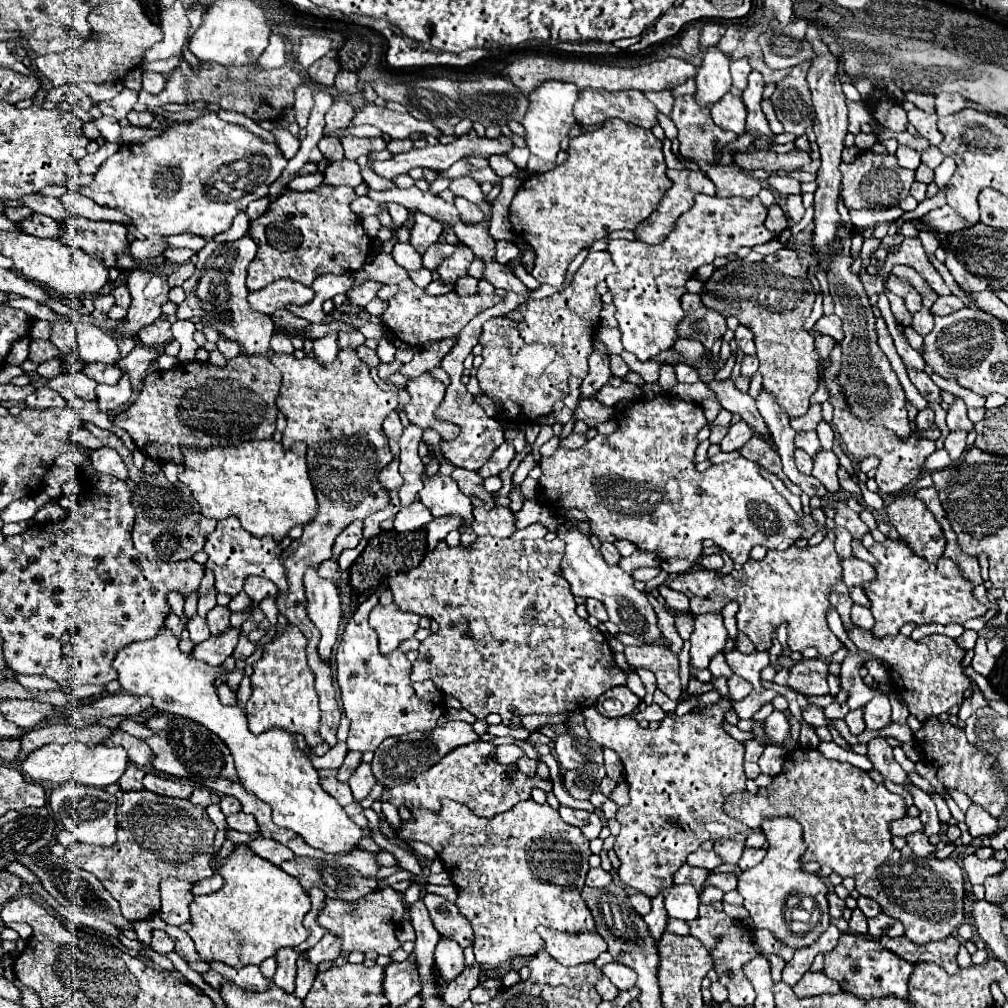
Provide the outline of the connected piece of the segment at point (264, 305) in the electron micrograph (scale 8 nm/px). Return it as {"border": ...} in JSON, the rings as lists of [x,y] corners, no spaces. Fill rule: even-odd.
{"border":[[[279,278],[277,282],[257,290],[257,292],[249,292],[249,304],[253,310],[263,312],[263,314],[273,314],[277,310],[287,310],[291,304],[303,306],[307,302],[313,300],[313,290],[287,280],[287,278]]]}

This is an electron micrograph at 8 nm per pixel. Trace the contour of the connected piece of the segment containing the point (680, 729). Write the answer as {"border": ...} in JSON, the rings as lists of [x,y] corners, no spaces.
{"border":[[[721,698],[717,704],[707,704],[705,708],[687,712],[685,716],[667,714],[657,730],[641,728],[631,716],[605,718],[593,706],[589,710],[583,710],[589,736],[597,744],[613,748],[625,764],[625,780],[629,784],[631,802],[617,810],[617,820],[621,824],[621,832],[615,840],[615,852],[621,858],[621,868],[617,872],[625,886],[635,888],[649,898],[655,898],[659,892],[673,888],[673,872],[679,870],[679,866],[685,864],[687,856],[705,840],[739,838],[745,846],[751,848],[761,848],[765,844],[763,834],[751,834],[749,828],[745,832],[745,828],[737,820],[729,818],[723,812],[725,798],[733,792],[745,792],[747,782],[747,776],[743,772],[745,746],[723,730],[725,714],[729,710],[727,706],[731,706],[731,700]]]}

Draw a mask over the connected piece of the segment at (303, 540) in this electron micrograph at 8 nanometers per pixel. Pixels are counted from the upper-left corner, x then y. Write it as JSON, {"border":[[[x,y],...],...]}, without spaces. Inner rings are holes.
{"border":[[[341,350],[339,356],[337,356],[337,360],[333,364],[327,364],[327,366],[319,364],[315,358],[307,358],[305,356],[305,358],[297,360],[291,354],[289,356],[287,354],[283,354],[283,356],[271,354],[271,362],[283,374],[283,384],[281,384],[281,394],[277,398],[277,408],[279,408],[279,412],[285,414],[287,428],[283,432],[283,442],[281,444],[283,444],[283,448],[291,448],[295,442],[303,440],[309,446],[309,450],[307,450],[307,468],[309,468],[309,476],[311,476],[311,482],[313,482],[315,492],[317,492],[317,500],[319,500],[319,512],[313,518],[313,522],[307,524],[303,528],[303,536],[299,540],[293,540],[291,546],[279,556],[279,562],[285,566],[285,572],[287,572],[289,590],[287,590],[287,594],[279,594],[277,596],[277,608],[287,618],[287,622],[293,624],[293,626],[297,626],[307,636],[307,640],[309,640],[309,644],[307,644],[307,660],[309,660],[309,666],[311,666],[311,670],[315,674],[315,690],[319,694],[319,706],[321,706],[319,736],[329,746],[335,746],[337,744],[335,730],[337,730],[337,724],[341,720],[341,712],[339,712],[339,706],[337,706],[337,700],[335,700],[331,666],[327,662],[321,662],[321,656],[317,654],[319,630],[313,626],[313,622],[309,622],[309,616],[305,614],[303,574],[305,574],[307,566],[319,566],[323,560],[331,558],[331,554],[333,554],[331,552],[333,542],[335,542],[337,534],[345,526],[349,526],[357,518],[363,520],[371,512],[381,510],[381,508],[385,508],[389,504],[389,494],[385,494],[385,490],[383,490],[383,486],[379,484],[379,478],[377,478],[379,472],[383,470],[383,466],[387,466],[393,460],[393,456],[389,452],[389,444],[387,444],[385,432],[381,430],[381,422],[387,418],[389,412],[393,412],[399,406],[399,396],[395,392],[381,390],[381,386],[371,378],[369,366],[357,358],[355,350]],[[349,432],[351,432],[351,436],[357,434],[357,432],[361,432],[363,440],[359,438],[359,444],[357,442],[353,444],[353,438],[347,438]]]}

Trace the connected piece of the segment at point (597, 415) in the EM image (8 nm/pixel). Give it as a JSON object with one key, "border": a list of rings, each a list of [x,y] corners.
{"border":[[[583,398],[583,400],[579,400],[579,404],[577,404],[575,412],[573,412],[573,418],[575,420],[583,420],[589,428],[597,426],[599,422],[609,420],[611,416],[613,416],[613,408],[603,406],[595,398]]]}

